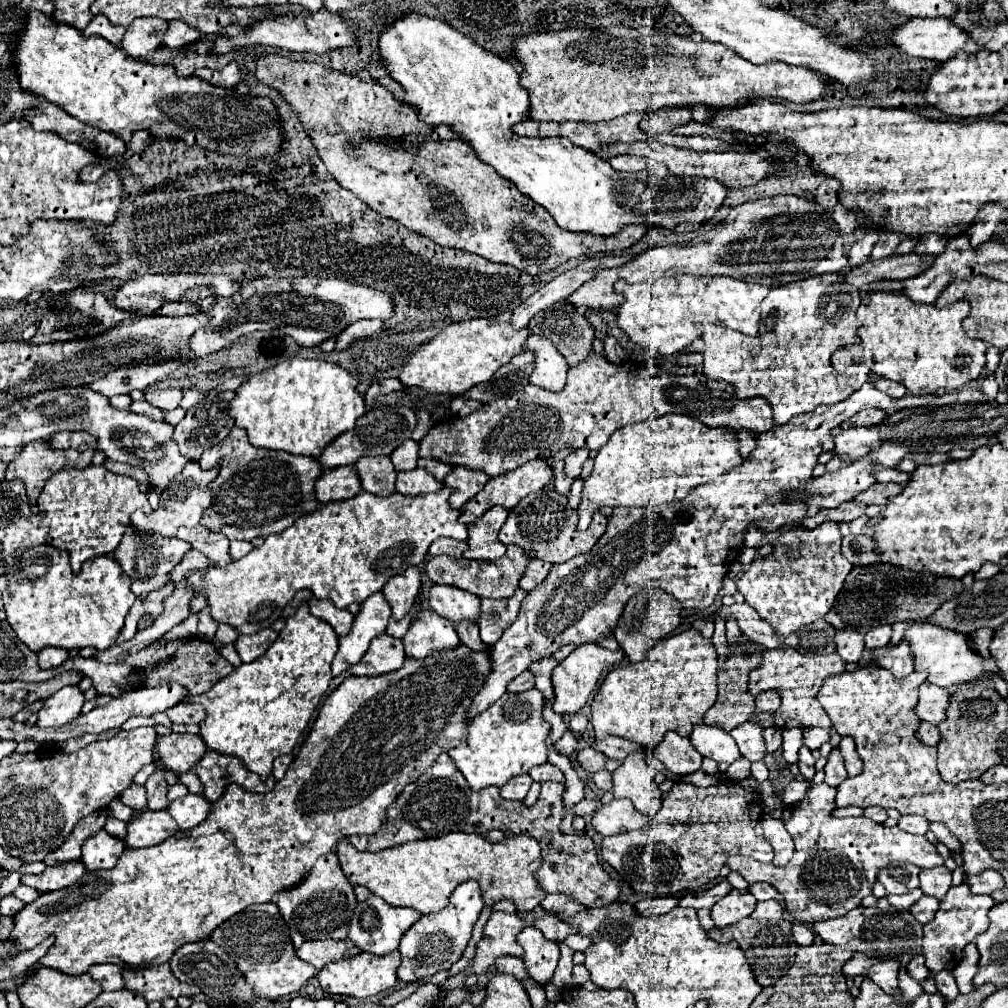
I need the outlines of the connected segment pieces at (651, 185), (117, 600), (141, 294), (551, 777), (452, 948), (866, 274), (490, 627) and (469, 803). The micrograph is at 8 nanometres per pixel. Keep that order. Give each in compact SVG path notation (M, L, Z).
M407 12L405 16L385 24L379 34L379 56L389 72L389 76L403 86L403 102L419 110L419 120L429 126L449 124L467 138L477 154L477 158L497 170L499 176L511 180L519 192L529 196L533 202L547 208L555 222L569 232L589 232L595 236L613 236L627 224L661 226L671 232L695 232L699 226L707 224L715 212L725 204L727 188L705 176L691 178L659 178L649 170L643 172L617 172L611 164L593 152L571 144L567 138L523 138L511 132L515 122L527 118L529 94L519 84L519 74L509 60L499 58L483 50L471 38L449 26L439 18L429 18L419 12Z
M41 544L31 548L29 556L15 564L1 600L7 622L33 652L47 646L65 650L91 646L95 650L107 650L121 634L125 616L135 602L135 594L129 586L131 578L121 570L119 562L109 556L89 560L75 576L67 552Z
M145 274L145 276L137 276L133 280L127 280L119 290L117 290L117 296L115 296L115 306L117 308L123 308L123 310L143 310L145 314L153 314L161 304L163 300L177 300L185 290L193 288L193 286L199 286L199 284L205 284L205 286L211 286L215 288L215 296L231 296L239 284L235 284L235 280L231 280L229 276L211 276L211 274Z
M543 764L539 768L533 768L529 772L529 776L535 780L535 782L565 782L565 776L563 772L553 766L553 764Z
M475 880L471 882L463 882L459 888L455 888L455 892L451 894L449 906L443 912L431 914L431 916L423 916L417 924L413 924L401 938L401 958L403 964L399 966L397 978L413 984L419 982L427 976L437 974L439 970L451 968L463 954L463 950L467 948L467 942L471 940L471 930L483 910L483 898L481 898L481 890L479 884Z
M915 252L907 256L889 256L883 260L865 260L863 264L847 272L845 281L861 290L867 284L879 280L905 280L909 276L919 274L921 270L927 270L927 266L931 266L933 260L935 258L925 258Z
M517 588L515 596L507 600L483 600L481 602L481 618L479 618L479 630L481 630L481 640L489 646L493 646L503 630L507 630L517 614L519 614L519 604L527 596L527 592L521 592Z
M441 754L435 764L431 768L427 768L417 782L409 784L403 794L397 800L403 800L403 812L397 818L385 820L379 828L377 834L373 836L347 836L345 840L349 844L353 844L357 850L361 852L381 852L387 848L395 848L401 846L409 840L425 840L425 838L439 838L451 832L475 832L475 834L487 834L489 830L501 830L501 832L511 832L511 834L527 834L533 836L539 844L541 844L541 856L543 856L543 868L537 872L537 882L543 890L547 892L563 892L567 896L571 896L573 900L583 902L583 906L587 908L599 908L599 906L609 906L611 902L617 900L619 896L619 884L611 880L611 876L601 868L599 864L599 856L595 850L593 840L585 834L585 836L569 836L563 834L559 830L561 818L563 818L563 794L565 786L559 788L559 784L543 784L541 786L541 796L535 802L533 808L523 806L523 802L509 802L505 798L499 796L499 788L483 788L483 792L471 792L471 788L467 788L467 780L463 780L463 774L459 772L459 768L455 768L455 762L447 756Z

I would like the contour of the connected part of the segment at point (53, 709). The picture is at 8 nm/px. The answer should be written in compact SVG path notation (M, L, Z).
M65 686L43 702L43 708L37 714L39 716L37 726L43 728L65 726L81 714L83 704L85 704L85 696L79 690L79 686Z

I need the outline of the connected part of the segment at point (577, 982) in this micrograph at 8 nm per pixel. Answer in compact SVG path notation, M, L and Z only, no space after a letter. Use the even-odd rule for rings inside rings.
M583 964L575 965L572 970L573 984L575 987L583 986L590 980L589 971Z

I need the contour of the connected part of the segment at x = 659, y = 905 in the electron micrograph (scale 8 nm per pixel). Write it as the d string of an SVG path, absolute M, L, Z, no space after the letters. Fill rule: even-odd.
M663 896L663 898L641 900L641 902L635 904L635 910L639 914L645 914L645 916L659 916L659 914L671 912L677 906L679 906L679 898L675 898L675 896Z

